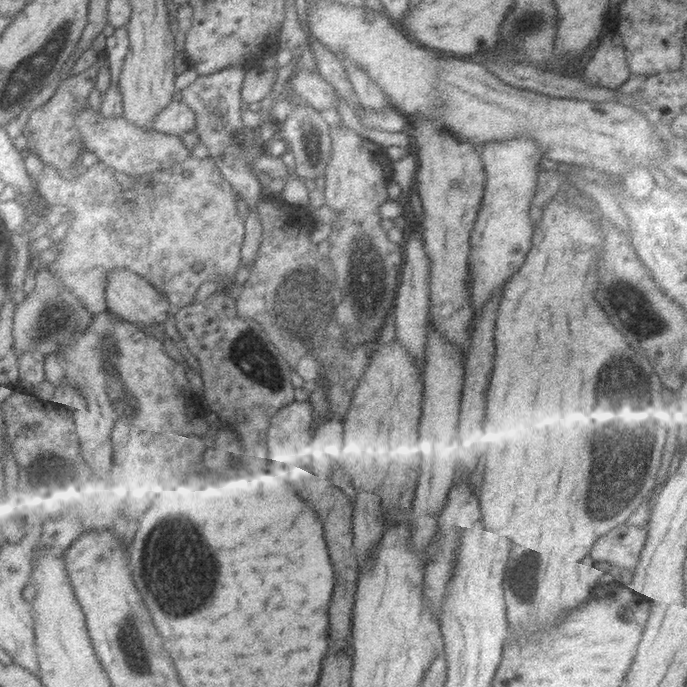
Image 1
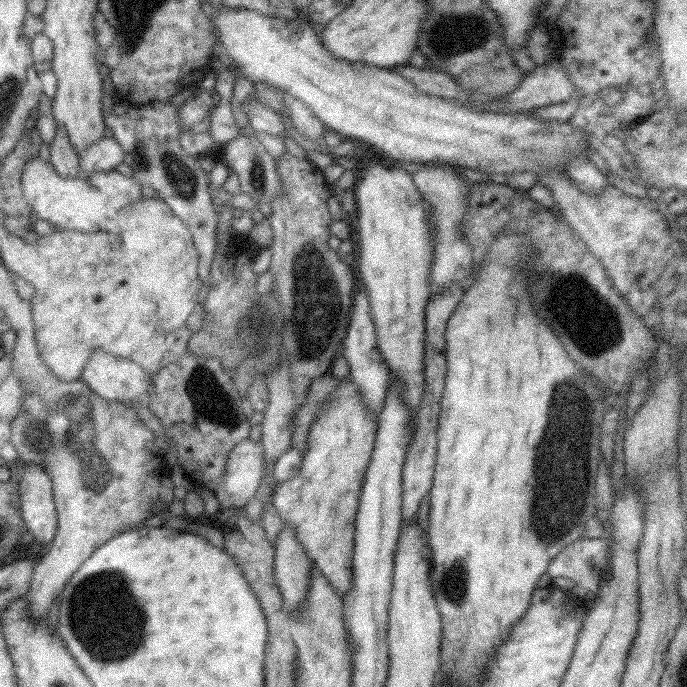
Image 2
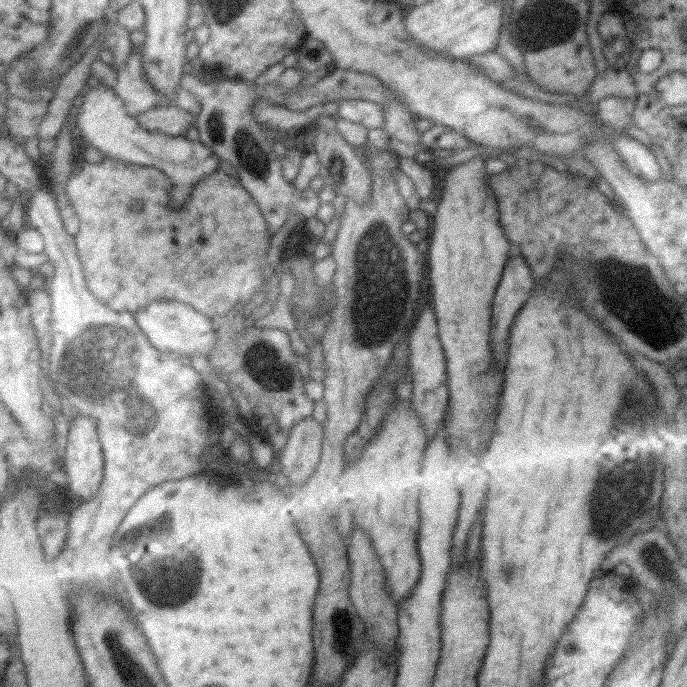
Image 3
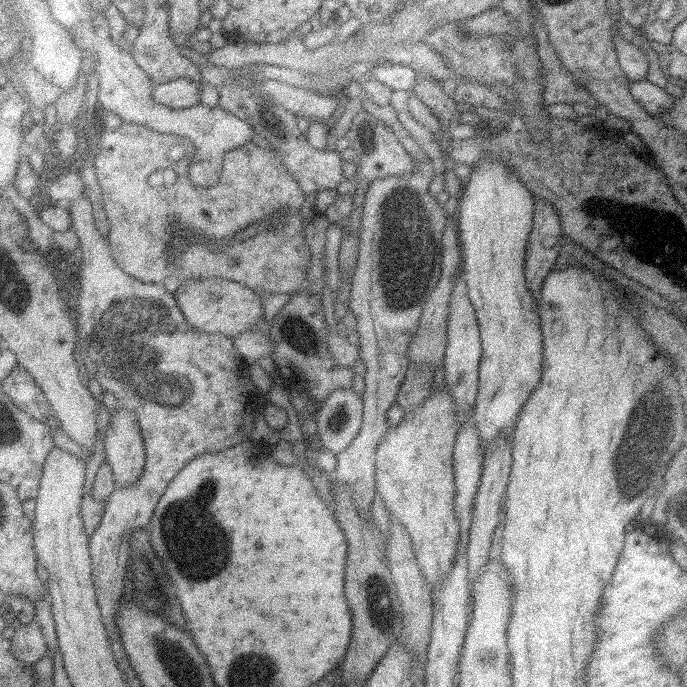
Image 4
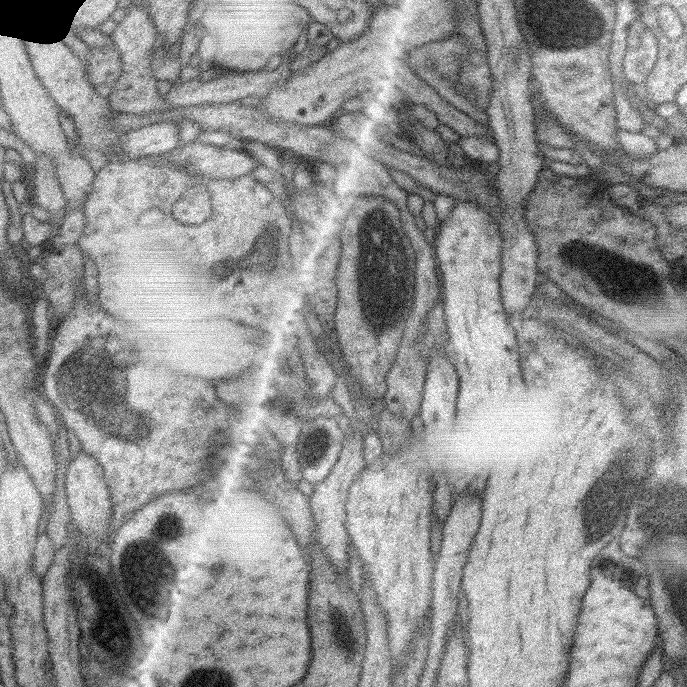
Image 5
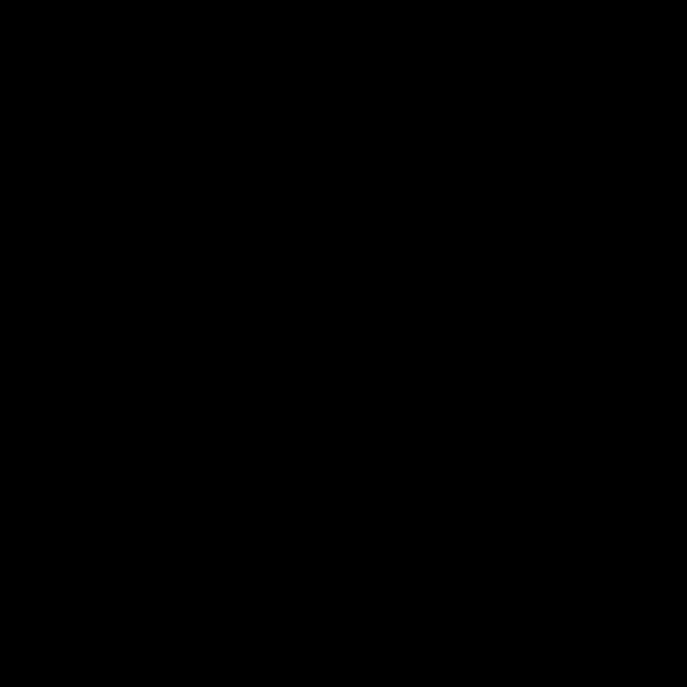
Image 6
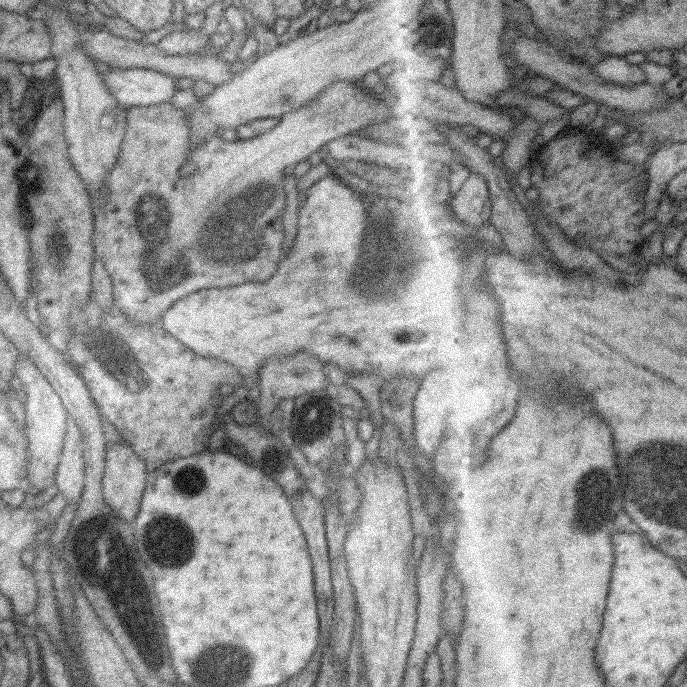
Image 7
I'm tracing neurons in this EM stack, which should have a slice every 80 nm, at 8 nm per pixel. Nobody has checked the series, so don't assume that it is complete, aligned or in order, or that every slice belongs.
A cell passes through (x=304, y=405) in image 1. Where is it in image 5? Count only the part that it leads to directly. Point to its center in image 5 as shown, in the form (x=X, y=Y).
(x=320, y=441)

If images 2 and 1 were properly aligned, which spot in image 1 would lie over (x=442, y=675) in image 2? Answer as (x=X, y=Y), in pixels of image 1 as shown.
(x=505, y=667)

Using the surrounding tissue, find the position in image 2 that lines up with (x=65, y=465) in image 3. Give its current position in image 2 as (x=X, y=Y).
(x=21, y=526)

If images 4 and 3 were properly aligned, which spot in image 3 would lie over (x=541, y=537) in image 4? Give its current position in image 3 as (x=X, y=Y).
(x=511, y=580)

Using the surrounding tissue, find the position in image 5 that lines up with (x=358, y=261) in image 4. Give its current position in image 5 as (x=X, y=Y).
(x=339, y=281)

